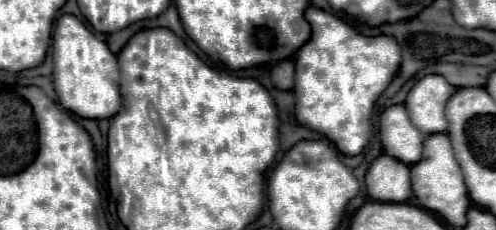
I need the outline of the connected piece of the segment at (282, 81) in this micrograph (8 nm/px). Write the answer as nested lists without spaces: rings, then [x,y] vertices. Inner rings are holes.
[[[291,59],[277,63],[277,65],[271,69],[271,81],[273,81],[273,85],[275,85],[277,89],[281,89],[281,91],[293,89],[293,71],[295,71],[295,65],[293,65]]]

